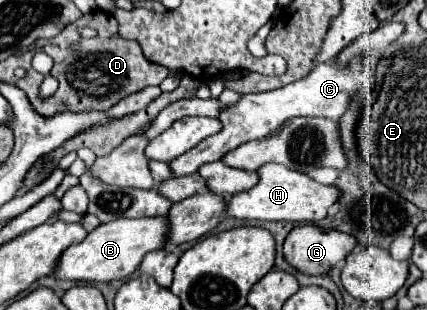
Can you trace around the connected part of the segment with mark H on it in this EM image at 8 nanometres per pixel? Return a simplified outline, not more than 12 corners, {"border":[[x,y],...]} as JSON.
{"border":[[281,164],[227,200],[239,220],[315,222],[339,190]]}

